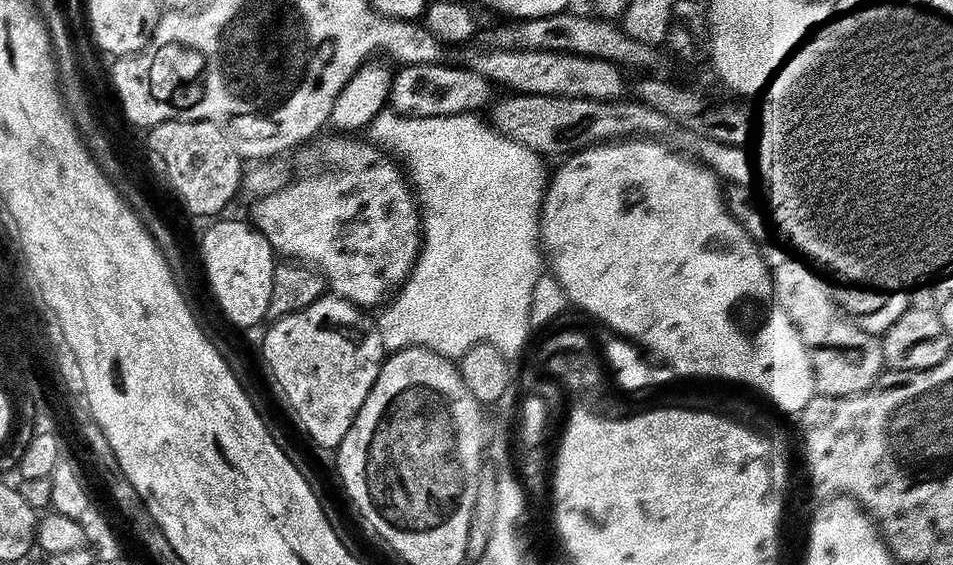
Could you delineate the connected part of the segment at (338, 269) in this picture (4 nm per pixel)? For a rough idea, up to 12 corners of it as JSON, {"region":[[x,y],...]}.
{"region":[[352,136],[254,208],[372,310],[420,259],[405,173]]}

